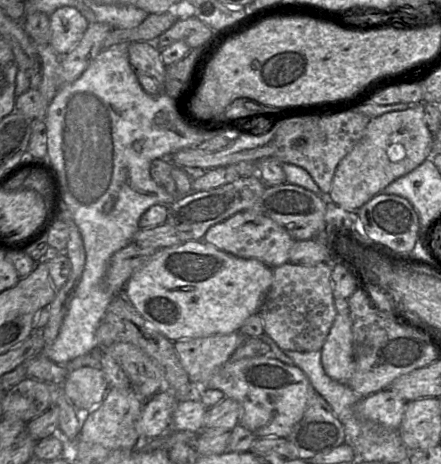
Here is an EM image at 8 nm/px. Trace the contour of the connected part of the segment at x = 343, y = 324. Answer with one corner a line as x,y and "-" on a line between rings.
337,313
321,349
321,363
330,378
342,384
348,383
354,370
350,313

